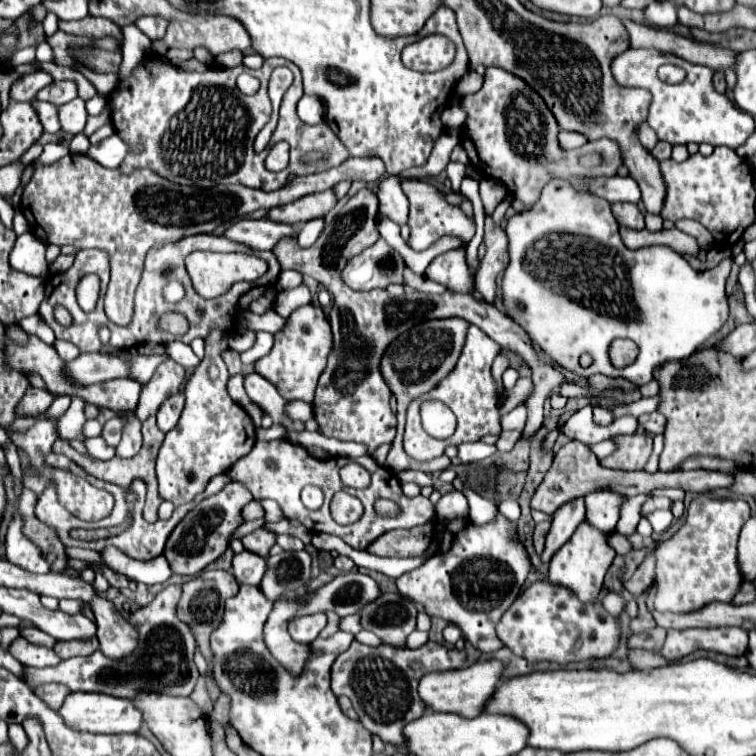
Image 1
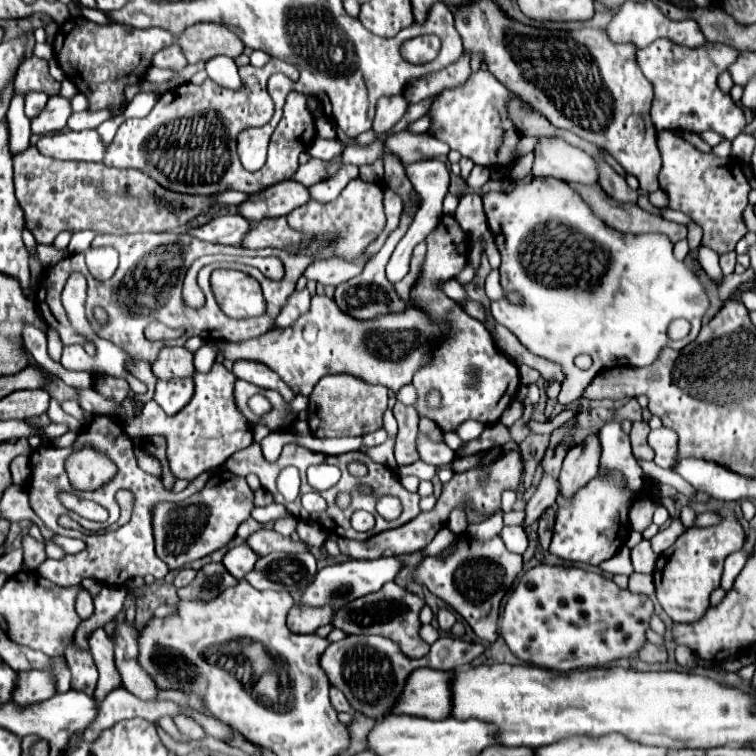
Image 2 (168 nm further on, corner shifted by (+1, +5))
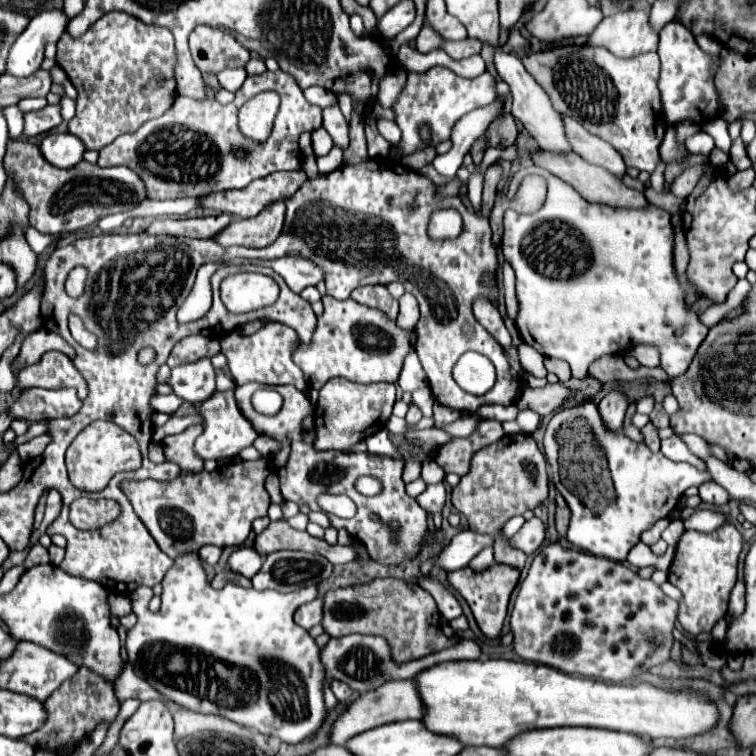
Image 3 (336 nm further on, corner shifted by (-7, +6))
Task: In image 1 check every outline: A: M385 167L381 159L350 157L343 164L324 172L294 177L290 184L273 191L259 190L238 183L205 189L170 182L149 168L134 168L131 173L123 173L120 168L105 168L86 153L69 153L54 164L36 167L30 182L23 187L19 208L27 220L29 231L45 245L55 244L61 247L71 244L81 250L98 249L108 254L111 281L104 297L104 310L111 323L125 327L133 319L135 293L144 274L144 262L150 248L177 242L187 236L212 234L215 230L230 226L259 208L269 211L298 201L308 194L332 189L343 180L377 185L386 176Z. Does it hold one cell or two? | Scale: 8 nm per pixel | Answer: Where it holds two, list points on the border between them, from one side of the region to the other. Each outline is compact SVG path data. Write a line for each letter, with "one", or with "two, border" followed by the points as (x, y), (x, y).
A: one

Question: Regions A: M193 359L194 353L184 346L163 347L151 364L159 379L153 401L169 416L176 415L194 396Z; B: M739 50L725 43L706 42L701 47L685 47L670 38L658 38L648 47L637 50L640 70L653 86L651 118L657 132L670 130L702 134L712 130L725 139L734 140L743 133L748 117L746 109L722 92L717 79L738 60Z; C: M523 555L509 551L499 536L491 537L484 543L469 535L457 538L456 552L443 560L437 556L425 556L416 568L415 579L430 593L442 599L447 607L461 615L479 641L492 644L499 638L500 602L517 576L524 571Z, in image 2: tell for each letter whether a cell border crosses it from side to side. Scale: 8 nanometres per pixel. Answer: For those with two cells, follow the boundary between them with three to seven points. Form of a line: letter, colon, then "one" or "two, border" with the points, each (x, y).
A: two, border (192, 376), (179, 376), (171, 379), (161, 378), (159, 380)
B: one
C: one

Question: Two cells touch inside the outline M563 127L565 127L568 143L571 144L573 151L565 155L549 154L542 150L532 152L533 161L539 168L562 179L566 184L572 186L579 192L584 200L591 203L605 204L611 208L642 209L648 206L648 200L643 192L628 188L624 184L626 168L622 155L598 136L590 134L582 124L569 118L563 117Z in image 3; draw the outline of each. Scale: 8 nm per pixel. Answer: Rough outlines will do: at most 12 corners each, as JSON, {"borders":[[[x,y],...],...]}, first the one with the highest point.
{"borders":[[[563,117],[568,143],[585,162],[625,178],[622,155]],[[536,150],[536,166],[576,189],[586,201],[642,209],[643,192],[574,151]]]}

